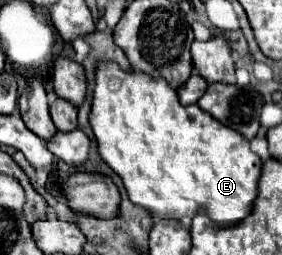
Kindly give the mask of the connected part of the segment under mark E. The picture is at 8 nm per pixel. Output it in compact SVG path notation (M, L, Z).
M113 62L99 64L97 66L97 76L95 76L95 92L93 92L93 106L91 106L89 122L91 122L91 128L95 132L101 158L123 178L123 184L125 184L127 194L129 194L129 200L133 204L143 206L145 210L149 210L155 218L163 218L163 220L183 220L185 216L193 218L197 212L205 212L217 228L231 228L231 226L239 224L243 218L247 218L251 214L253 202L257 198L257 184L259 184L261 170L263 170L261 156L251 150L247 138L241 138L241 134L237 134L235 130L229 130L229 126L221 126L221 122L217 122L211 114L205 114L197 104L193 104L193 106L181 106L179 104L179 98L177 98L177 92L171 90L169 84L163 78L153 80L147 74L141 74L141 72L127 74L117 64L113 64Z

